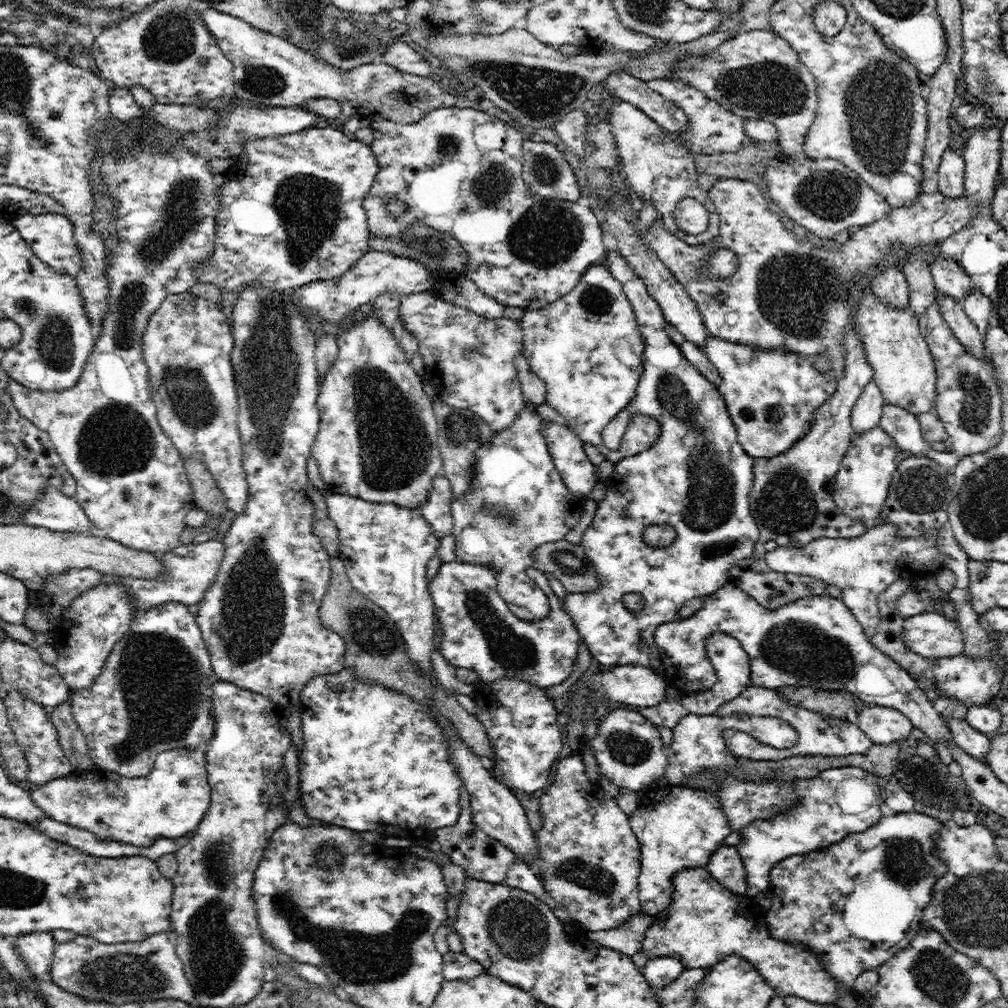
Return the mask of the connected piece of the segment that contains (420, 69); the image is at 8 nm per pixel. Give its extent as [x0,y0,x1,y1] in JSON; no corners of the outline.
[381,37,431,77]

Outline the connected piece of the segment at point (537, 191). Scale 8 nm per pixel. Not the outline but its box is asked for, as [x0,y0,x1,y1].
[522,138,580,201]

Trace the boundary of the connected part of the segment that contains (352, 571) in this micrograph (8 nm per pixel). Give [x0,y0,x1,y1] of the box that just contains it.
[322,492,439,675]

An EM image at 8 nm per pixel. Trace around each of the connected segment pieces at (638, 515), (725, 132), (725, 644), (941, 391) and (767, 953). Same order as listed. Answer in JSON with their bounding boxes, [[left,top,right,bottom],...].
[[561,250,759,676],[648,77,746,155],[682,631,751,715],[926,302,1002,457],[641,868,856,1003]]

